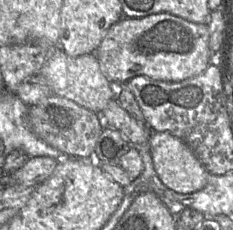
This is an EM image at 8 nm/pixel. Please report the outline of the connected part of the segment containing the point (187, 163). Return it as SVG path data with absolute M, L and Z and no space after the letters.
M153 131L149 150L161 181L179 193L194 193L204 188L209 173L192 149L168 132Z

